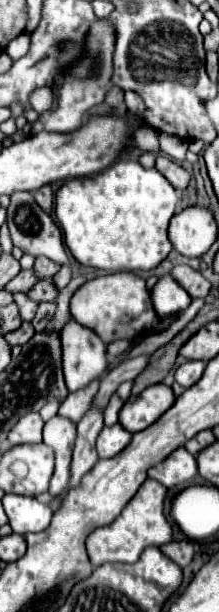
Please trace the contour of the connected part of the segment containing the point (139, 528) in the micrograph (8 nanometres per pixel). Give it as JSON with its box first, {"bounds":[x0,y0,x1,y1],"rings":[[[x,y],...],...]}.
{"bounds":[87,478,171,568],"rings":[[[147,478],[143,486],[137,490],[137,494],[129,500],[129,504],[123,508],[119,518],[115,518],[111,524],[95,528],[87,538],[87,554],[93,564],[93,568],[101,566],[103,562],[125,562],[133,564],[139,560],[141,552],[147,546],[163,546],[171,542],[171,524],[167,522],[163,514],[163,502],[167,496],[167,488],[159,486],[159,482]]]}

